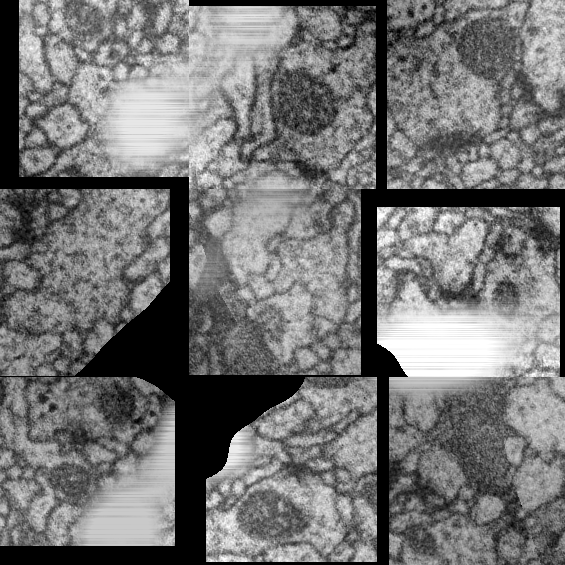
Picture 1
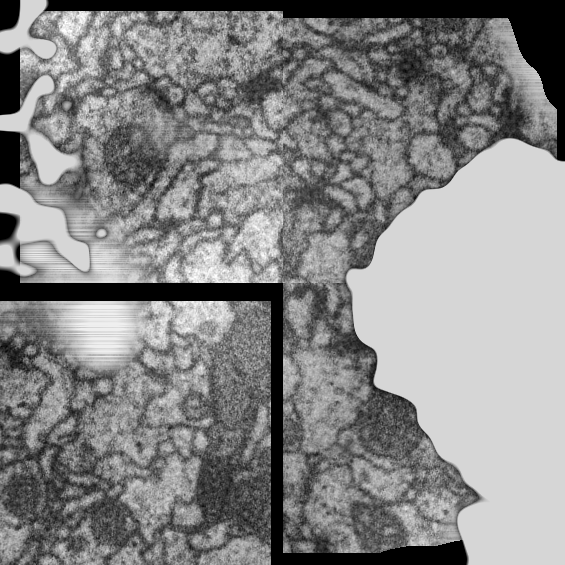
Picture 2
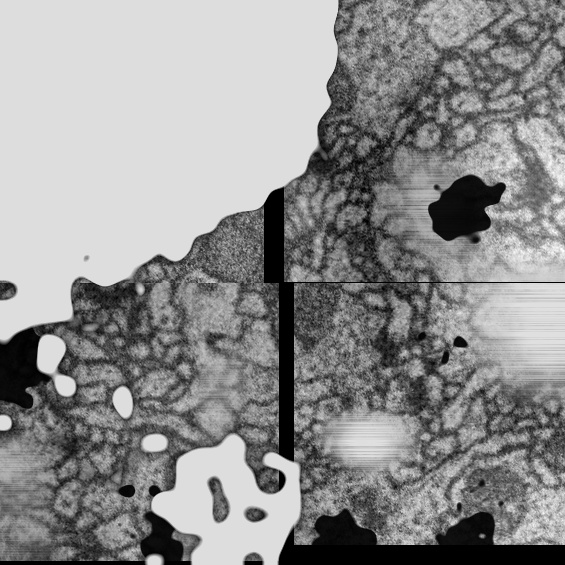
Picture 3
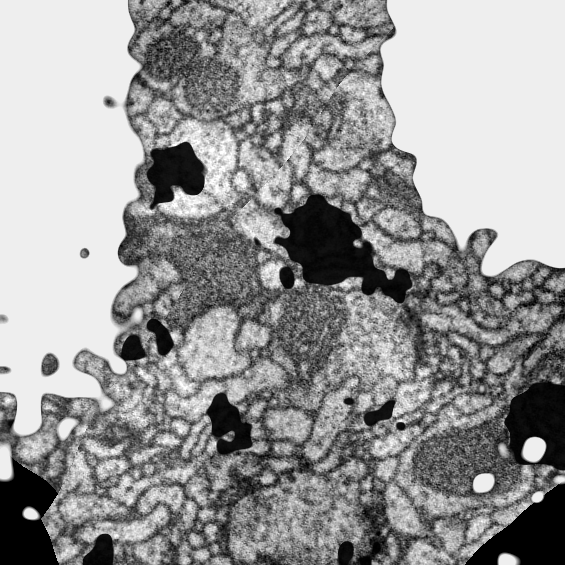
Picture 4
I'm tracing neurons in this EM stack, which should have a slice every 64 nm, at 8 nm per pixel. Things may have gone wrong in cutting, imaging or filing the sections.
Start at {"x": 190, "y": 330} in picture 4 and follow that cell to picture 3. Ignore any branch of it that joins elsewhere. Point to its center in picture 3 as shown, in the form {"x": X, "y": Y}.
{"x": 209, "y": 297}

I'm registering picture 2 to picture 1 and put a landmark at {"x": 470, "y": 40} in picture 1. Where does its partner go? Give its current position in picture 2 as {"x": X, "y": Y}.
{"x": 402, "y": 442}

